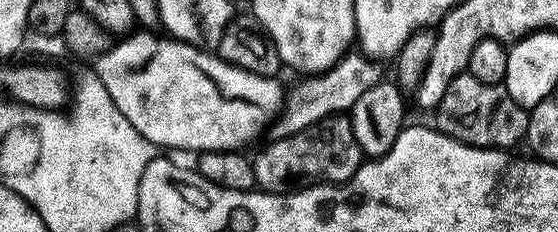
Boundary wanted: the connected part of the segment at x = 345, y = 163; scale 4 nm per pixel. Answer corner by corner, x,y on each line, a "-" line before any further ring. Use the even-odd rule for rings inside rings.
336,115
318,121
300,133
291,137
281,137
270,142
259,154
254,154
256,186
264,193
293,193
297,189
307,189
310,185
329,185
349,181
365,160
365,154
353,135
350,116

